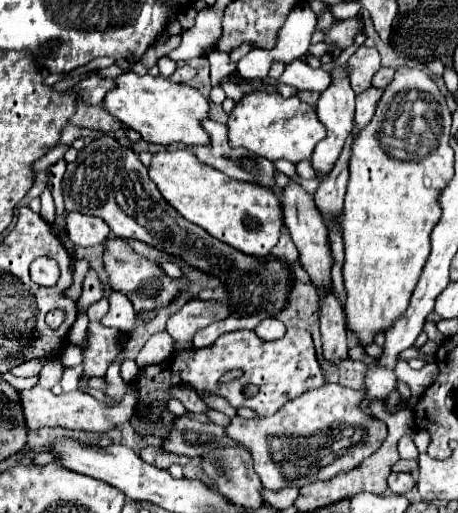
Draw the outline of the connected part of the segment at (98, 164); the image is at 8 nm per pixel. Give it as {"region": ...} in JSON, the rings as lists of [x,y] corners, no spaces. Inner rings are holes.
{"region":[[[101,133],[87,141],[77,159],[67,163],[61,189],[67,211],[95,215],[109,225],[113,235],[123,239],[139,239],[161,251],[177,255],[185,263],[213,273],[221,279],[221,283],[227,285],[227,305],[231,307],[233,315],[207,325],[203,331],[197,331],[193,337],[195,347],[209,347],[223,333],[255,329],[259,321],[265,317],[275,317],[287,305],[287,293],[291,285],[287,261],[265,261],[261,257],[245,255],[211,237],[205,229],[189,223],[163,199],[157,185],[147,175],[147,167],[139,161],[139,155],[131,147],[121,145],[115,137]]]}

